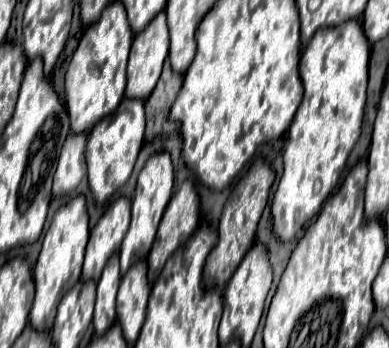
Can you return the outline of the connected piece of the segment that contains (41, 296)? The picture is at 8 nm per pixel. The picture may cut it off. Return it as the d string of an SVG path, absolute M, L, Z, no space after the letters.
M82 195L74 197L68 205L60 207L50 223L50 229L44 235L42 251L38 257L38 263L34 267L34 283L36 283L36 297L30 311L30 325L36 331L50 331L52 323L56 319L56 307L60 305L60 299L66 291L70 291L82 273L84 263L84 251L88 243L90 227L88 227L88 213L86 213L86 201Z

